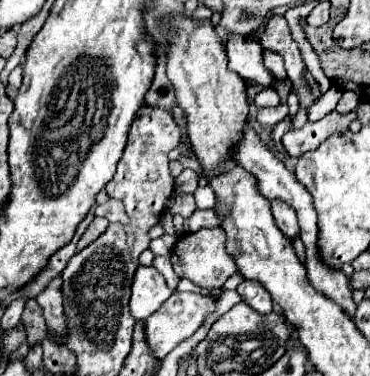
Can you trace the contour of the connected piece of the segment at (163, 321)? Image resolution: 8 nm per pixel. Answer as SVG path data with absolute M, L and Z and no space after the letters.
M174 291L168 301L164 301L164 305L144 321L146 325L146 339L150 343L150 349L154 351L154 355L158 359L162 359L164 355L168 355L178 343L182 343L184 339L188 339L192 333L196 333L206 317L210 313L214 313L216 309L216 299L210 295L200 295L200 293L182 293L182 291Z

